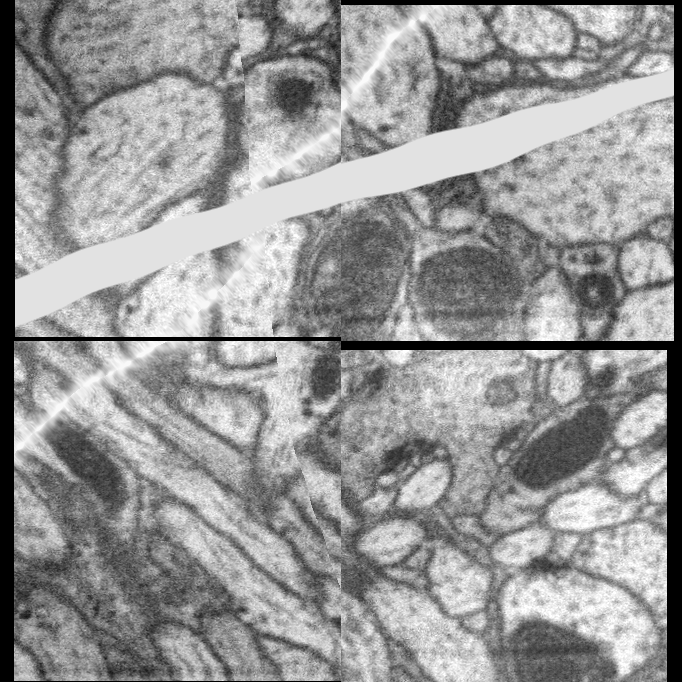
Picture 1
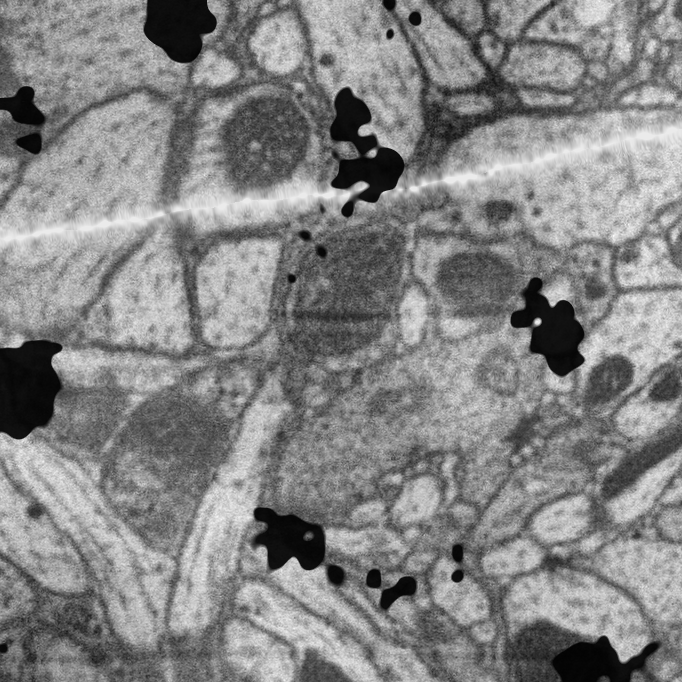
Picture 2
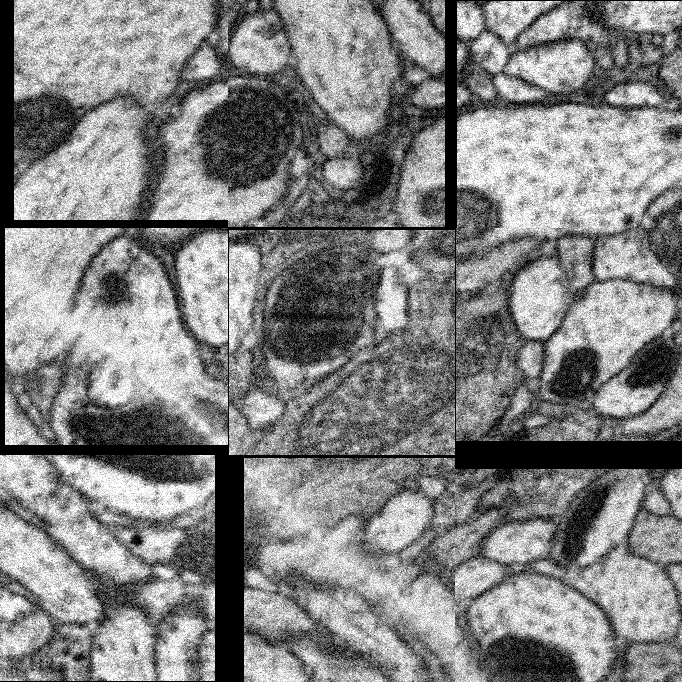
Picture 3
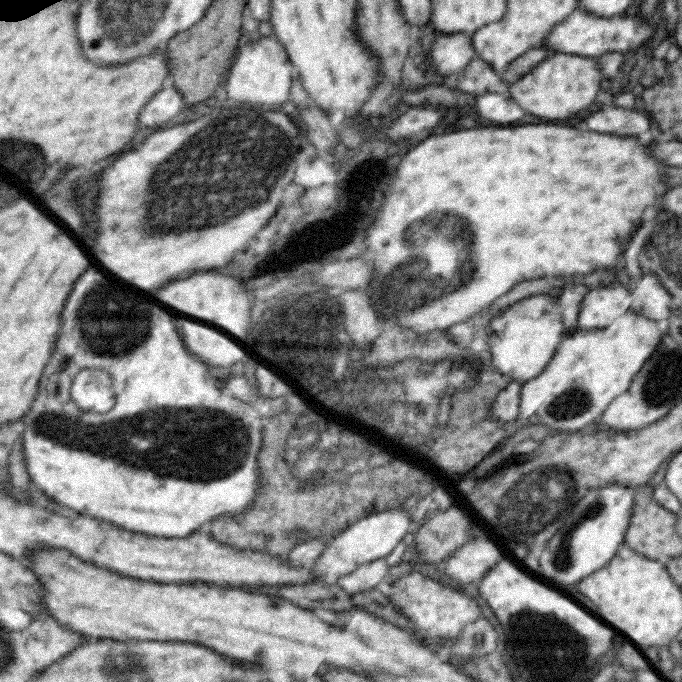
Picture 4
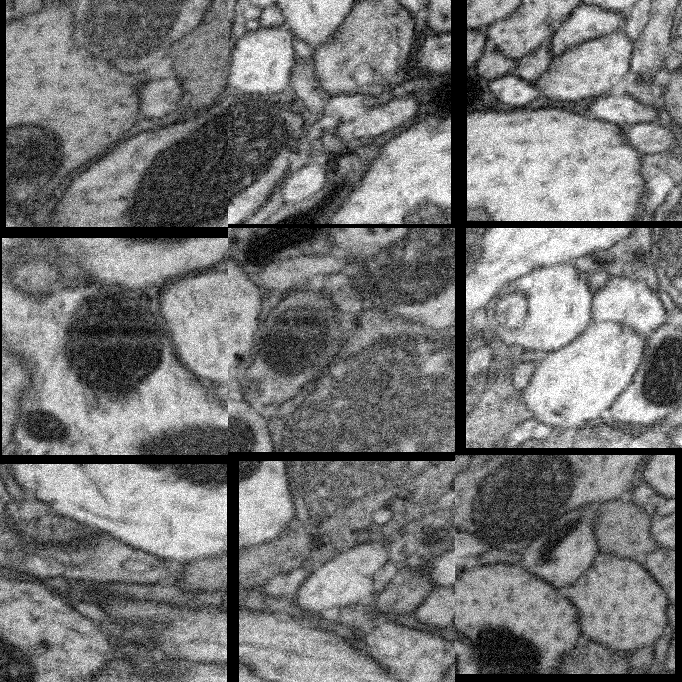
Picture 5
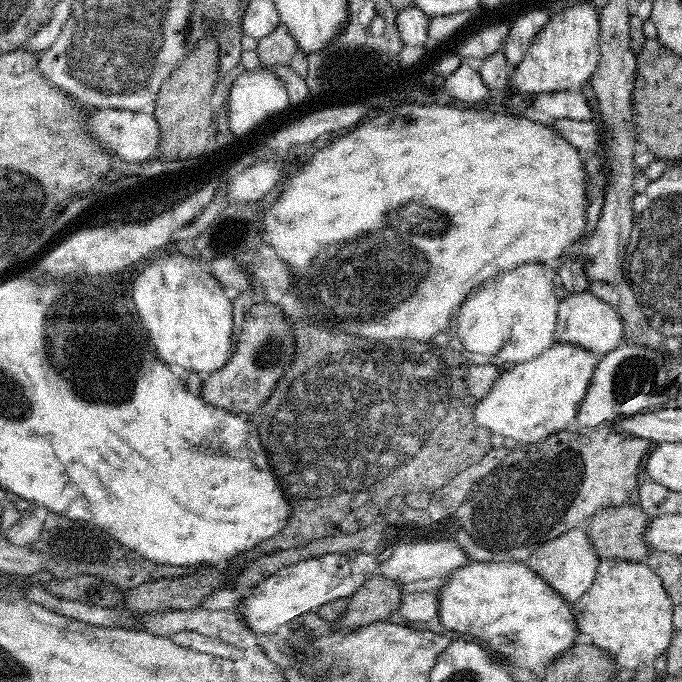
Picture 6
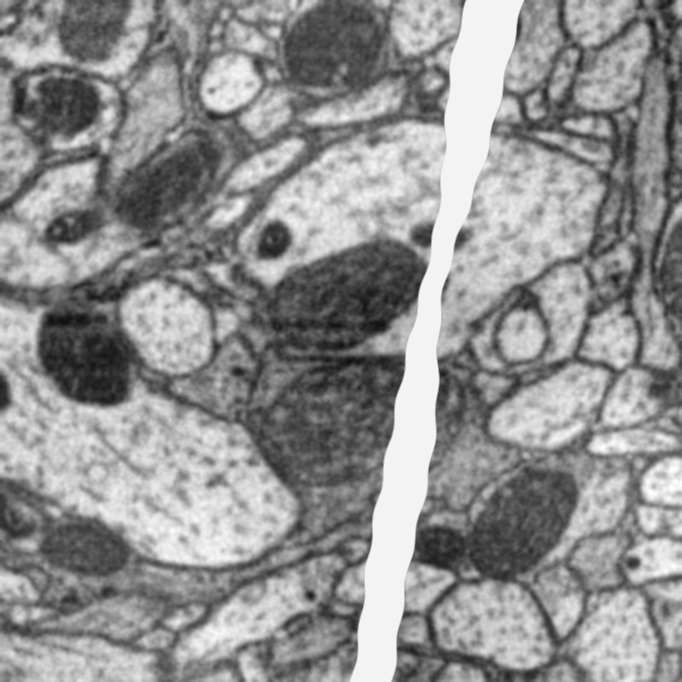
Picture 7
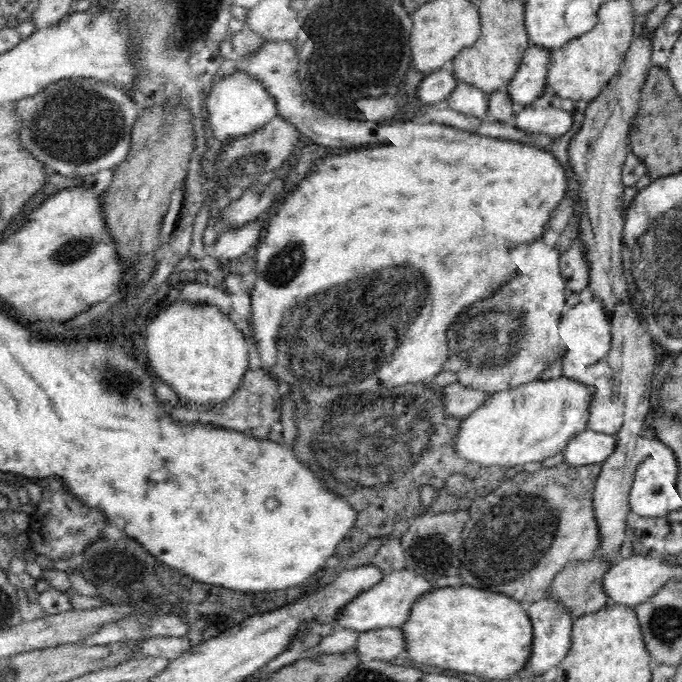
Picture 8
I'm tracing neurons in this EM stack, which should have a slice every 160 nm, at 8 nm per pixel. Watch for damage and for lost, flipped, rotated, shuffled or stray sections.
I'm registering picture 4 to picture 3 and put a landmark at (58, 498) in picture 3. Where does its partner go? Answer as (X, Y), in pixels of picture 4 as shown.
(61, 497)

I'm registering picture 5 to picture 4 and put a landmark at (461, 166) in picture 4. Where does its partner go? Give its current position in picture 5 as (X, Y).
(484, 144)

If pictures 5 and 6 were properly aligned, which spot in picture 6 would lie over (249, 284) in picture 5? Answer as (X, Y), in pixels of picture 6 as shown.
(225, 273)

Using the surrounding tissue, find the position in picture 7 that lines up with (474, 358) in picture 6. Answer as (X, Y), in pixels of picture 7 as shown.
(505, 363)

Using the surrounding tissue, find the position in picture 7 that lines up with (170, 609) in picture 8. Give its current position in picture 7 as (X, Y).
(146, 597)

